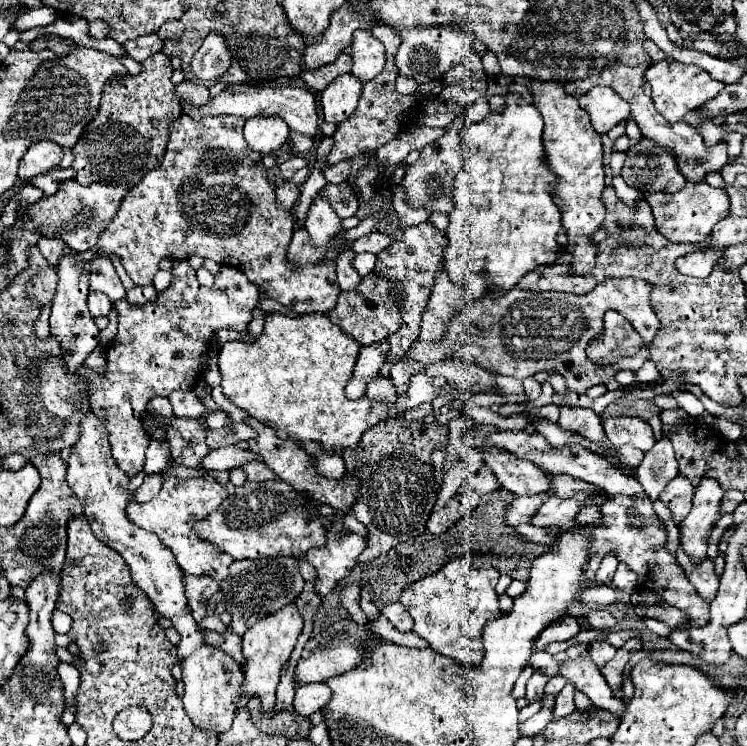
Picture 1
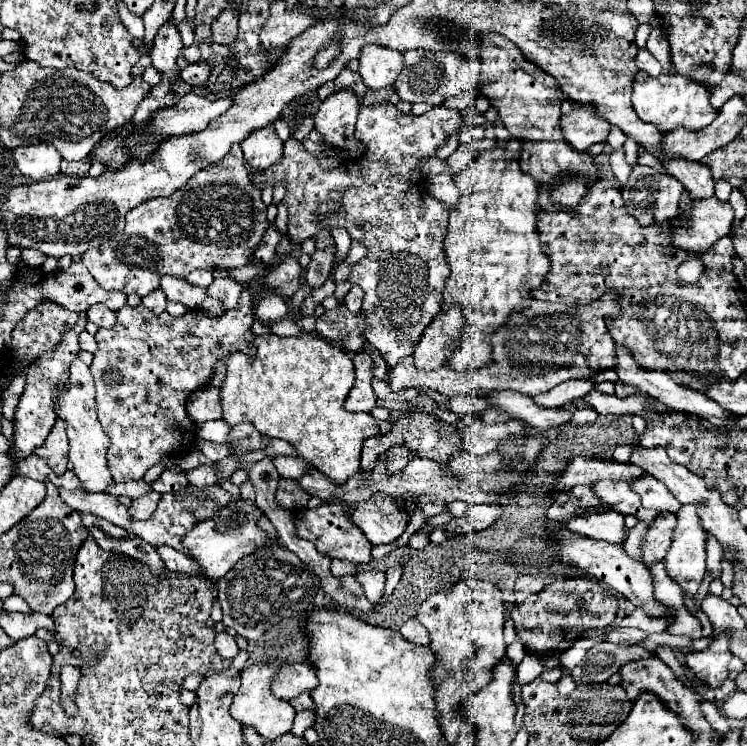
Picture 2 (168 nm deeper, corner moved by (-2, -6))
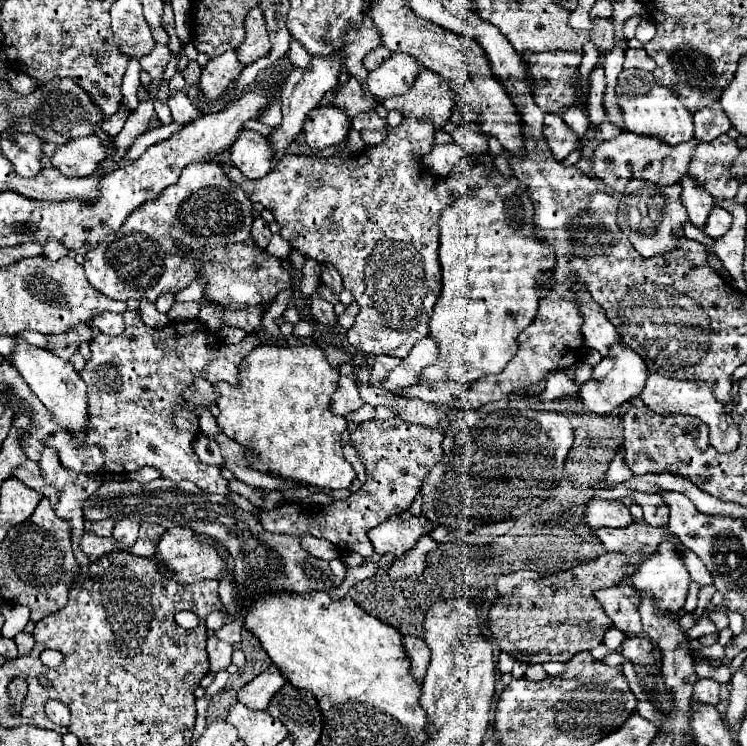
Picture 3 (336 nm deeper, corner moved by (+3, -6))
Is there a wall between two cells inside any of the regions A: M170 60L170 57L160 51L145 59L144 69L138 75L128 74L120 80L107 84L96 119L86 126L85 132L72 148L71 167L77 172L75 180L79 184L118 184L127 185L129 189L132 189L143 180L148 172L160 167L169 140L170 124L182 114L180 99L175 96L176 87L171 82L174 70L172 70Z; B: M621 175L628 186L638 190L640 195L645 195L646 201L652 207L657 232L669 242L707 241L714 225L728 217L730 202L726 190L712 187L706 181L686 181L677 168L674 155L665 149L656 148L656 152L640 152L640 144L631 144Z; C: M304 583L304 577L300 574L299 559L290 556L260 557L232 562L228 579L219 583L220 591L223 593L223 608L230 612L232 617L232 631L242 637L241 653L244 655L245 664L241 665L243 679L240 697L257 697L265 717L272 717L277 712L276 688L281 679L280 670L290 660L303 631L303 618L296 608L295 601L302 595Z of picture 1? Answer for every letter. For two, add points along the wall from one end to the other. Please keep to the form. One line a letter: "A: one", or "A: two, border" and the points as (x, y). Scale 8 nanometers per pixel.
A: one
B: two, border (686, 181), (678, 191), (656, 191), (645, 195)
C: two, border (294, 603), (288, 603), (277, 611), (258, 619), (242, 636)

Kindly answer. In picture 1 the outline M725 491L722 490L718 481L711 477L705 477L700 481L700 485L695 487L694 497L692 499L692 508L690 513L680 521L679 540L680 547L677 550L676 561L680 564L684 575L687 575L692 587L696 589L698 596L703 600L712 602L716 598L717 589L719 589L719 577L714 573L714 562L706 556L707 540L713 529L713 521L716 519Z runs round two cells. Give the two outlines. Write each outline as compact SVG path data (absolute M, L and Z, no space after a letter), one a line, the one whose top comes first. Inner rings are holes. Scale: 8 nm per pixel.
M705 477L695 487L690 513L677 524L680 546L695 564L707 557L707 540L720 511L724 493L718 481Z
M681 546L675 557L684 575L687 575L692 587L696 589L698 596L703 597L703 600L712 602L716 598L717 589L719 589L719 577L714 573L713 560L706 557L704 561L695 564Z

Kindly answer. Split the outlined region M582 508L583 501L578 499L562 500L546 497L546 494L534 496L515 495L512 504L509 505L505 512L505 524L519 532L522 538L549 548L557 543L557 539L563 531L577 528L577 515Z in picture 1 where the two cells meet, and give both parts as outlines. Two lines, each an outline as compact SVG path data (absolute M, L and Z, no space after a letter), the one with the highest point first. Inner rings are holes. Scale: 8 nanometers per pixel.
M546 494L534 496L515 495L512 504L505 512L505 524L519 532L522 538L549 548L557 543L563 529L542 529L532 525L532 517L538 513L545 499Z
M546 497L538 513L532 517L532 525L542 529L577 528L577 515L583 508L583 501L578 499L556 499Z

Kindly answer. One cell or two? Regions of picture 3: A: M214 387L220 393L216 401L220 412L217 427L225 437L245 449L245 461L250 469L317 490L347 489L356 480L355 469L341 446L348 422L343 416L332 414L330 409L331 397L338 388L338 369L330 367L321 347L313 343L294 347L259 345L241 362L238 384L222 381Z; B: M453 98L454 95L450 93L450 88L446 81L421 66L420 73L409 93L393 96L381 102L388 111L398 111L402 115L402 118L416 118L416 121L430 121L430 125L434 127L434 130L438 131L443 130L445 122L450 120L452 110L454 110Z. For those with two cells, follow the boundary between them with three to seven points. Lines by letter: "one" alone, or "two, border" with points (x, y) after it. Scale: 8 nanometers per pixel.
A: one
B: one

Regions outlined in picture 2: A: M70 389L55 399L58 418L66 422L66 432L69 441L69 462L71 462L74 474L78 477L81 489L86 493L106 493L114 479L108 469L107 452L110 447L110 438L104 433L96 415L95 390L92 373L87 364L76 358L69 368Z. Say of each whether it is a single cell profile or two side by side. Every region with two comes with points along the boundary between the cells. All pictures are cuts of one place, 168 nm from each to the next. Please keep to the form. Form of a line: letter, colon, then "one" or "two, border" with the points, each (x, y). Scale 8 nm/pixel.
A: one

